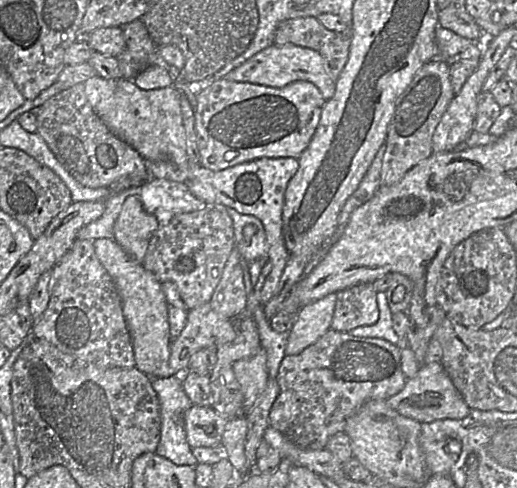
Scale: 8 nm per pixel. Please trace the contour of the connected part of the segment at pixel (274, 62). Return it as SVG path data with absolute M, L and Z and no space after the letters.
M287 43L271 46L254 55L248 61L229 72L223 79L234 82L253 83L274 88L281 88L296 81L313 83L325 100L331 99L336 90L336 81L328 72L328 66L322 55L316 50Z

